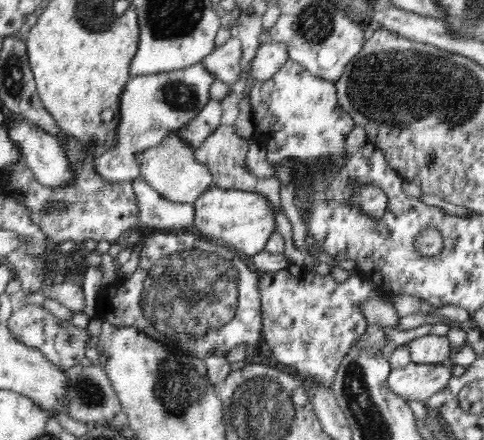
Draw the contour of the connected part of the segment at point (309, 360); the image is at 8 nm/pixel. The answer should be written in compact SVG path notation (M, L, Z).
M292 264L285 270L274 273L259 272L257 290L260 293L260 313L262 313L261 338L270 346L276 360L297 368L300 373L314 378L314 382L322 384L324 388L332 389L332 382L336 378L342 359L358 338L362 338L368 330L368 321L359 306L366 299L377 296L370 280L356 273L350 275L346 281L338 283L331 274L320 275L308 272L306 266L299 268Z

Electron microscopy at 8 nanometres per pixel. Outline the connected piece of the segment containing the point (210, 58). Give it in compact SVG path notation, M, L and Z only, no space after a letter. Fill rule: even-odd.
M230 37L224 45L216 46L202 62L216 79L234 84L242 74L242 43L239 37Z

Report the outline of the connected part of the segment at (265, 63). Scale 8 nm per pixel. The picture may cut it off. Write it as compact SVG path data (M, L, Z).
M273 42L259 45L250 62L250 70L258 83L270 80L288 60L288 43Z

